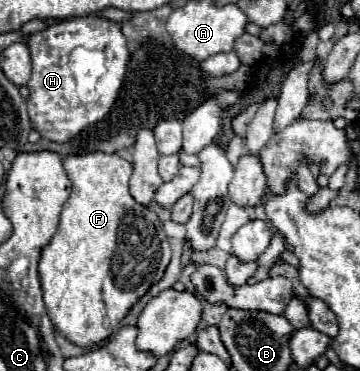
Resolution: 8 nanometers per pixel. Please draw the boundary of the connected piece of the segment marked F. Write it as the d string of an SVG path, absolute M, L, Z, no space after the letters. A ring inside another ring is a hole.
M94 152L94 154L84 154L84 156L66 156L64 158L64 170L68 174L68 178L72 180L72 192L68 196L68 200L64 202L62 206L62 212L60 212L60 226L56 230L56 234L52 236L50 244L42 250L42 258L40 258L40 282L42 282L42 290L44 290L44 304L46 304L46 312L52 320L52 324L56 326L56 330L70 342L74 342L76 346L94 346L102 340L106 340L114 330L116 326L122 322L122 318L128 314L128 310L150 290L152 284L160 282L160 278L164 276L164 270L170 262L170 244L168 244L168 238L164 234L164 228L162 228L162 222L158 218L158 214L152 210L152 208L146 208L142 204L138 204L132 194L128 192L128 180L132 176L132 164L126 162L122 156L118 154L102 154L102 152Z

